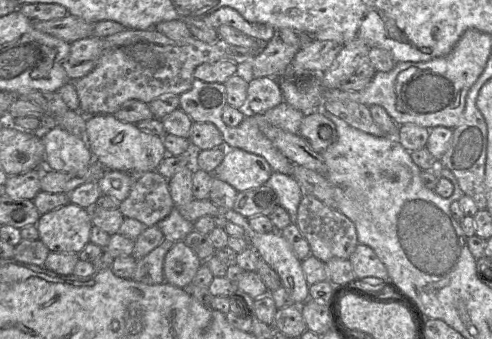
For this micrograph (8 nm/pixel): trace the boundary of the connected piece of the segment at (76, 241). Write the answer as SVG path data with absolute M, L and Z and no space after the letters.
M68 203L40 216L37 222L39 239L52 253L78 254L90 242L92 211Z

